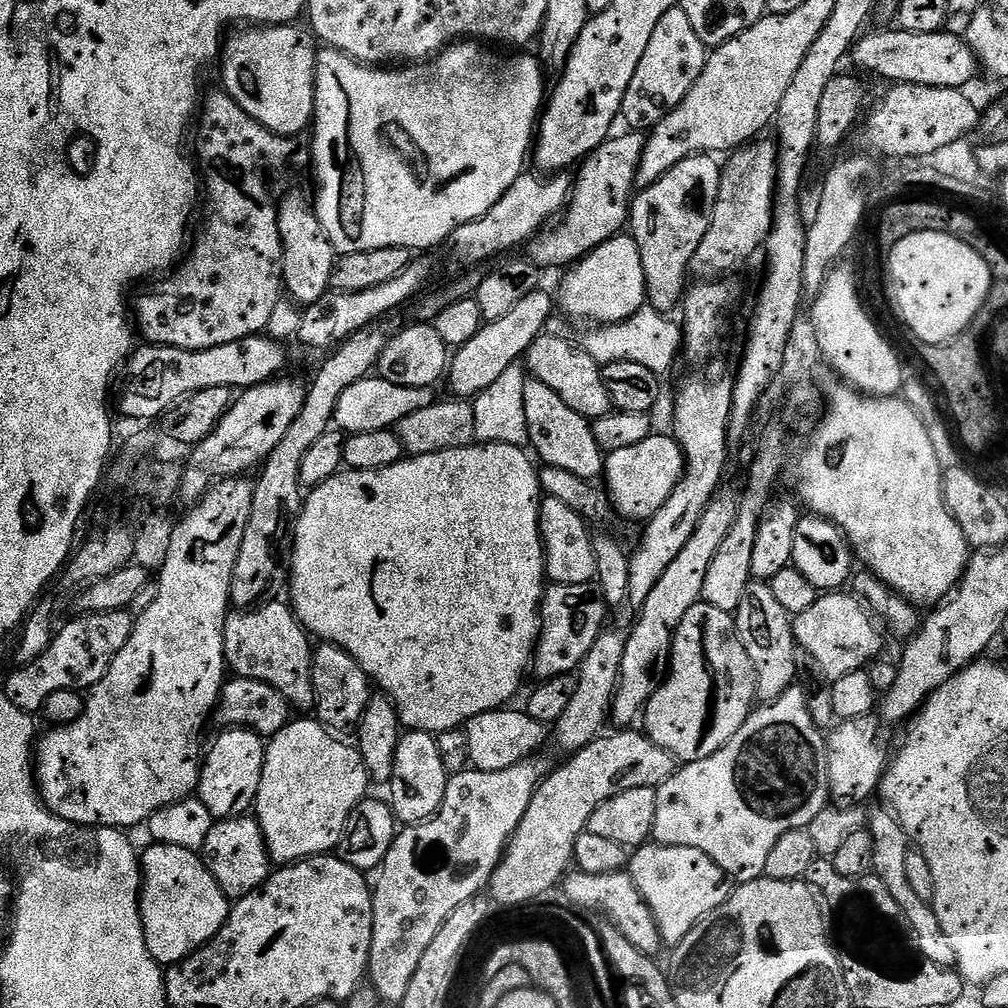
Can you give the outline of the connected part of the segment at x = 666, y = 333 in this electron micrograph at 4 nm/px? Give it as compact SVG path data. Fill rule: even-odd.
M645 306L639 308L630 318L617 324L605 324L591 329L592 333L582 343L583 351L590 354L596 363L603 366L610 362L638 362L655 376L667 377L666 374L676 364L676 356L682 352L682 328L665 313L657 308Z

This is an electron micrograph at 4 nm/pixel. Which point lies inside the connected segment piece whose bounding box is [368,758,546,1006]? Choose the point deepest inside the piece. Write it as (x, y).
(431, 868)

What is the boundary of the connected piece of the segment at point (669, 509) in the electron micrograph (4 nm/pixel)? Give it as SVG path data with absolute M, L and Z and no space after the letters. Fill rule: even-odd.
M688 380L676 392L676 401L672 404L671 435L684 452L684 476L678 482L674 494L666 498L662 510L647 521L644 537L640 540L636 552L631 553L630 590L628 604L640 609L650 598L650 590L658 586L658 578L666 574L666 568L678 554L682 554L686 544L698 530L702 514L713 496L721 491L720 479L728 468L728 423L732 409L732 385L728 380Z

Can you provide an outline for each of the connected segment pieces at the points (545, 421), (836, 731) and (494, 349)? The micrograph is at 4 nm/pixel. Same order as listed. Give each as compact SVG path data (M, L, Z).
M531 378L526 379L525 405L528 444L537 457L540 455L544 459L545 465L568 470L583 480L595 481L603 477L606 453L598 446L598 438L594 438L594 430L588 419L570 410L570 406L566 406L566 402L562 402L562 398L558 398L558 394L546 386L546 382Z
M870 715L841 720L827 733L828 795L835 807L854 809L857 806L867 805L867 800L877 795L880 784L884 781L884 773L888 771L890 763L890 756L884 753L884 748L880 745L880 728L882 729L881 721L875 715Z
M537 290L526 294L518 306L513 306L510 314L505 314L497 320L490 320L484 323L461 348L455 349L451 357L446 380L452 383L452 396L456 398L475 398L486 386L490 386L497 378L505 372L511 364L519 365L528 355L528 348L545 331L548 319L554 312L554 300L544 293L544 290Z

